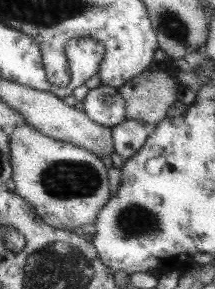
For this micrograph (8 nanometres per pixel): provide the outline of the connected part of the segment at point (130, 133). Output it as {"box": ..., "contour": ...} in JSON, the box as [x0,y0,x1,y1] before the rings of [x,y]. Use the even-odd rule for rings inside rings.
{"box":[110,119,154,161],"contour":[[[139,119],[122,120],[110,128],[113,140],[113,151],[123,161],[132,157],[134,152],[141,147],[144,140],[153,132],[154,126],[148,126]]]}

